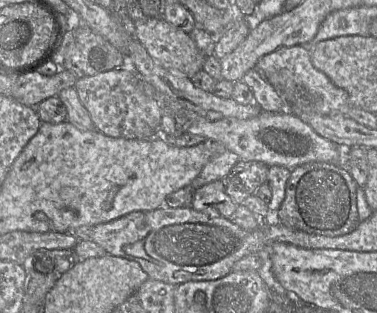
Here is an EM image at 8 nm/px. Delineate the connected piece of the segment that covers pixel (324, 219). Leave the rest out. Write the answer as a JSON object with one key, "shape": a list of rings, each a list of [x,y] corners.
{"shape":[[[312,162],[297,166],[291,170],[285,198],[273,215],[273,222],[315,235],[348,234],[360,223],[356,203],[358,187],[345,164]]]}

